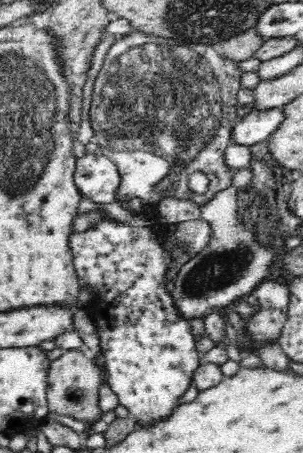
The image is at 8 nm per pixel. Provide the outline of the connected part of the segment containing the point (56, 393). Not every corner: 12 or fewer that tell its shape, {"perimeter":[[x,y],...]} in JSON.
{"perimeter":[[86,350],[50,363],[48,409],[102,417],[100,370]]}

